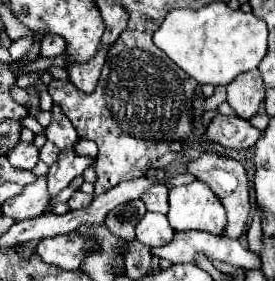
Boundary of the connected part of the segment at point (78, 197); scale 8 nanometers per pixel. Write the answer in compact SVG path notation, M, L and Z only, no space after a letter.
M76 190L72 194L72 198L68 200L68 206L70 206L70 210L80 210L80 208L86 208L90 202L92 202L92 196L90 194L84 194L84 192Z

